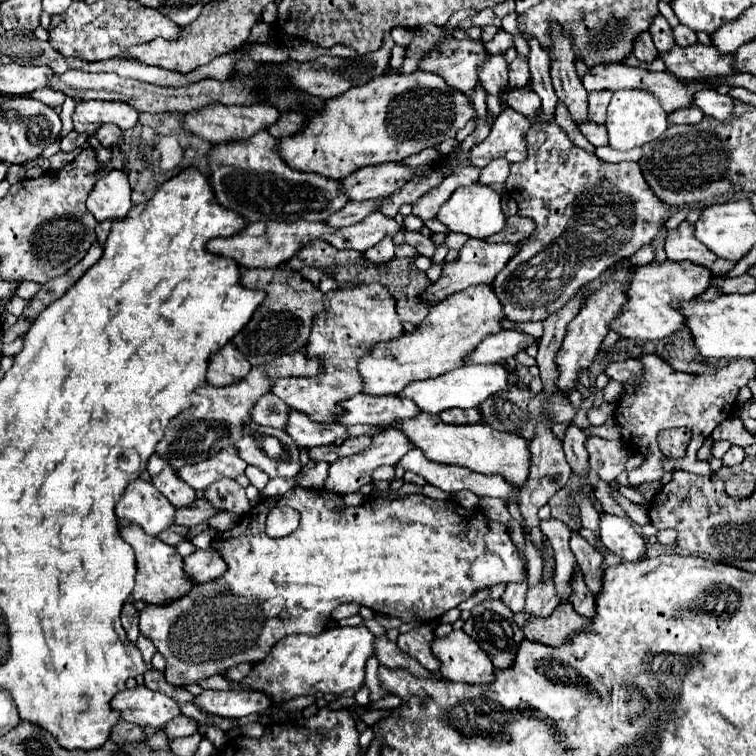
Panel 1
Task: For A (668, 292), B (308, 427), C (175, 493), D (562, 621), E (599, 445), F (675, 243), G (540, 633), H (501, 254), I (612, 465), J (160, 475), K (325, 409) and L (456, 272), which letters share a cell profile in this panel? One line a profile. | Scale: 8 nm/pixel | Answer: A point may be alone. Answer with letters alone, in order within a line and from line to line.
A
B
C J
D G
E I
F
H L
K

